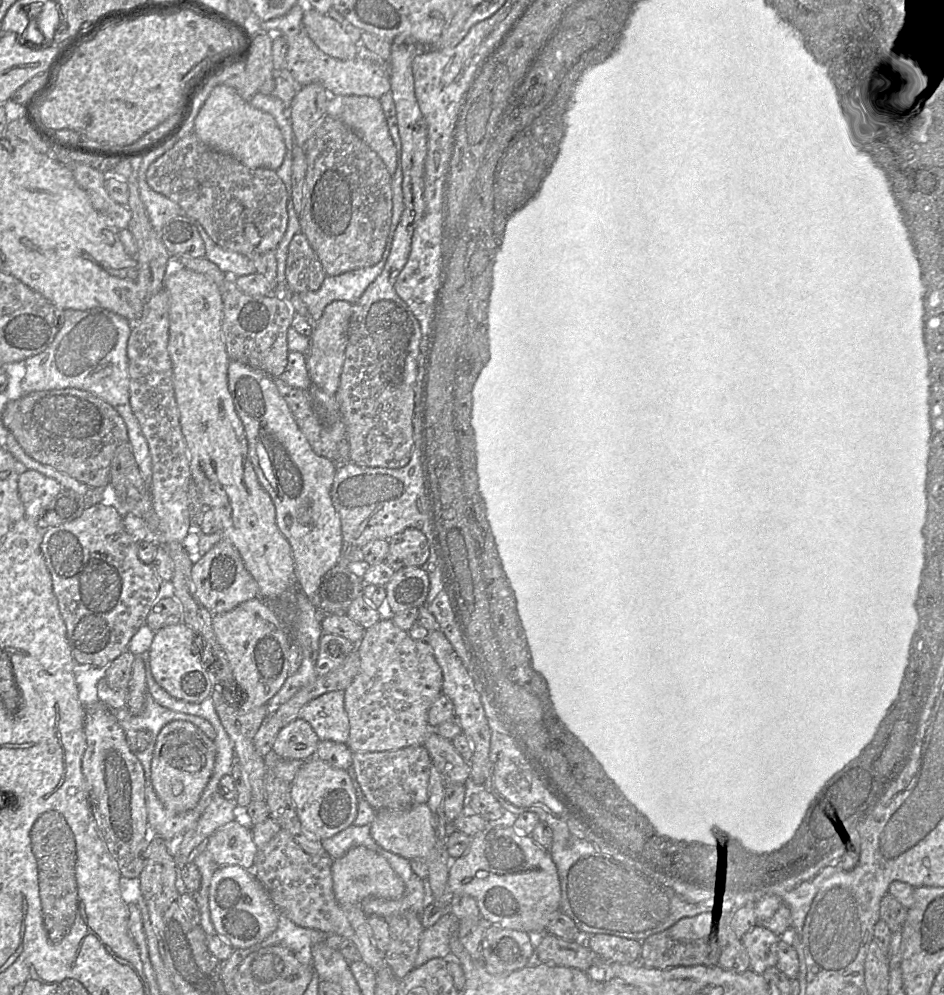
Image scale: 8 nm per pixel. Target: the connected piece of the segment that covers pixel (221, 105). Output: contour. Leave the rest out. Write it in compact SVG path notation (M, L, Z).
M218 85L211 91L195 119L194 133L207 146L234 157L251 169L276 171L285 157L284 138L274 117L250 105L227 85Z

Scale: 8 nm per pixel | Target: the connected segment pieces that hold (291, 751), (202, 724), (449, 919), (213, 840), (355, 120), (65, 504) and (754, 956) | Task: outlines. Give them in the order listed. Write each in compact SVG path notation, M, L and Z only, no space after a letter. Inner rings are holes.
M297 718L279 730L272 750L283 759L306 761L315 757L318 742L311 725Z
M148 691L146 694L145 705L141 713L132 714L127 708L123 708L120 710L114 710L114 714L125 732L130 750L143 766L145 784L150 784L152 788L152 756L158 734L166 724L176 720L188 721L199 728L209 739L214 740L216 737L213 726L207 720L198 716L175 712L165 708L159 705ZM140 731L147 731L150 735L150 742L147 748L143 751L139 751L137 748L137 735Z
M449 911L440 917L434 925L425 928L420 935L415 968L433 958L449 959L451 956L450 939L456 931L458 933L458 921Z
M235 819L210 835L206 849L220 867L236 865L246 870L253 869L258 853L251 829L243 827Z
M330 96L326 114L356 131L381 158L390 175L396 170L396 150L379 99L368 96Z
M62 488L60 493L42 511L37 527L41 531L71 522L86 509L85 497L72 490Z
M755 925L740 938L750 959L750 970L763 974L768 968L776 967L777 943L780 939L760 925Z

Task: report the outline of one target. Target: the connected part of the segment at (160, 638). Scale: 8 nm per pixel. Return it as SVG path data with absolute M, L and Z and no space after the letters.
M180 622L164 627L154 633L148 650L148 660L155 681L172 697L187 702L201 702L210 697L212 681L207 670L202 666L202 655L198 635L189 626Z

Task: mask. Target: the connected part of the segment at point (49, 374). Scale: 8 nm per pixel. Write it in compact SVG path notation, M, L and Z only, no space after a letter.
M93 308L93 309L86 310L86 311L68 309L68 310L64 311L63 325L59 329L59 331L56 334L52 343L41 353L34 355L32 357L29 357L25 360L26 373L25 373L24 378L21 381L21 389L23 390L24 393L28 394L31 392L44 391L44 390L76 388L76 389L89 391L96 397L99 397L99 398L103 399L104 401L106 401L108 404L110 404L117 411L117 413L123 418L123 420L127 426L128 442L130 444L136 465L140 471L140 474L141 474L143 480L145 481L146 485L148 487L150 487L150 491L151 491L152 459L151 459L150 452L149 452L148 442L141 431L141 427L131 409L130 401L129 401L130 395L129 395L129 367L128 367L128 357L127 357L127 344L128 344L128 340L129 340L130 334L131 334L131 331L132 331L132 323L130 323L126 318L124 318L116 313L113 313L109 310L106 310L106 309Z

